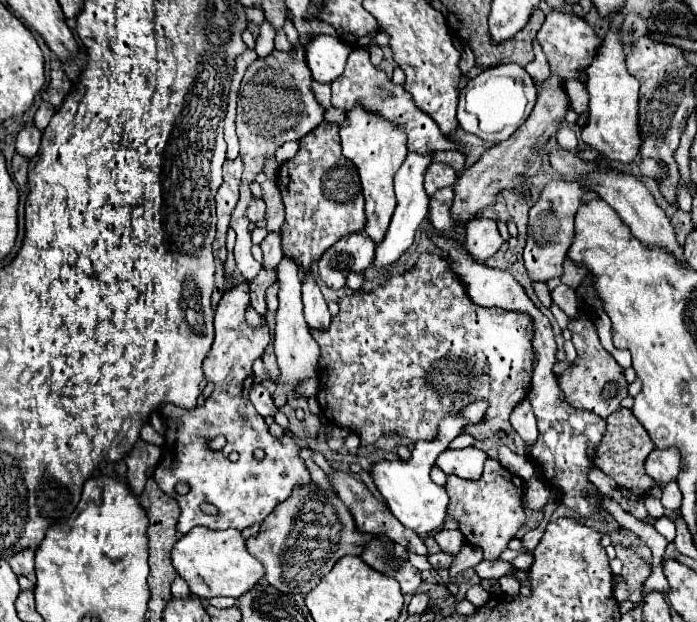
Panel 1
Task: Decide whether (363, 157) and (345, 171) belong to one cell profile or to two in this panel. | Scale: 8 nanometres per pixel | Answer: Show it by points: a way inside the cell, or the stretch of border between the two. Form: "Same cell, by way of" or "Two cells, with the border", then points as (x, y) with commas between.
Two cells, with the border (339, 125), (342, 155), (345, 155), (346, 159), (355, 163), (362, 184), (365, 214), (367, 217), (364, 231)

